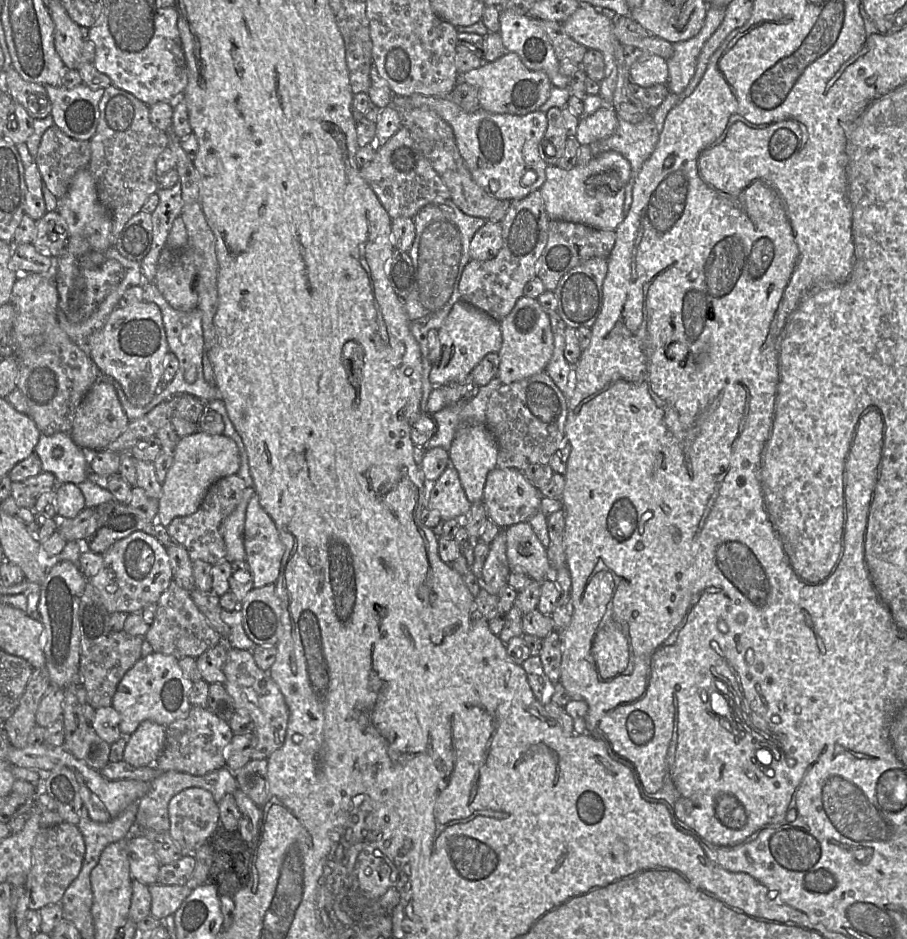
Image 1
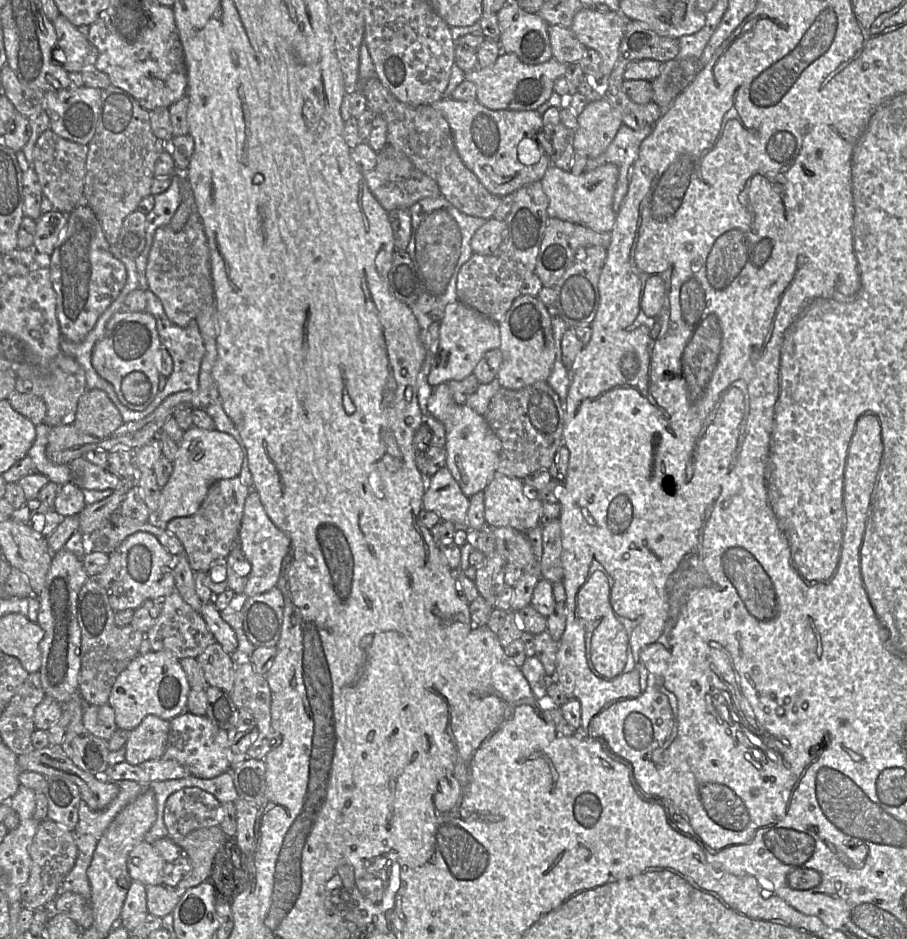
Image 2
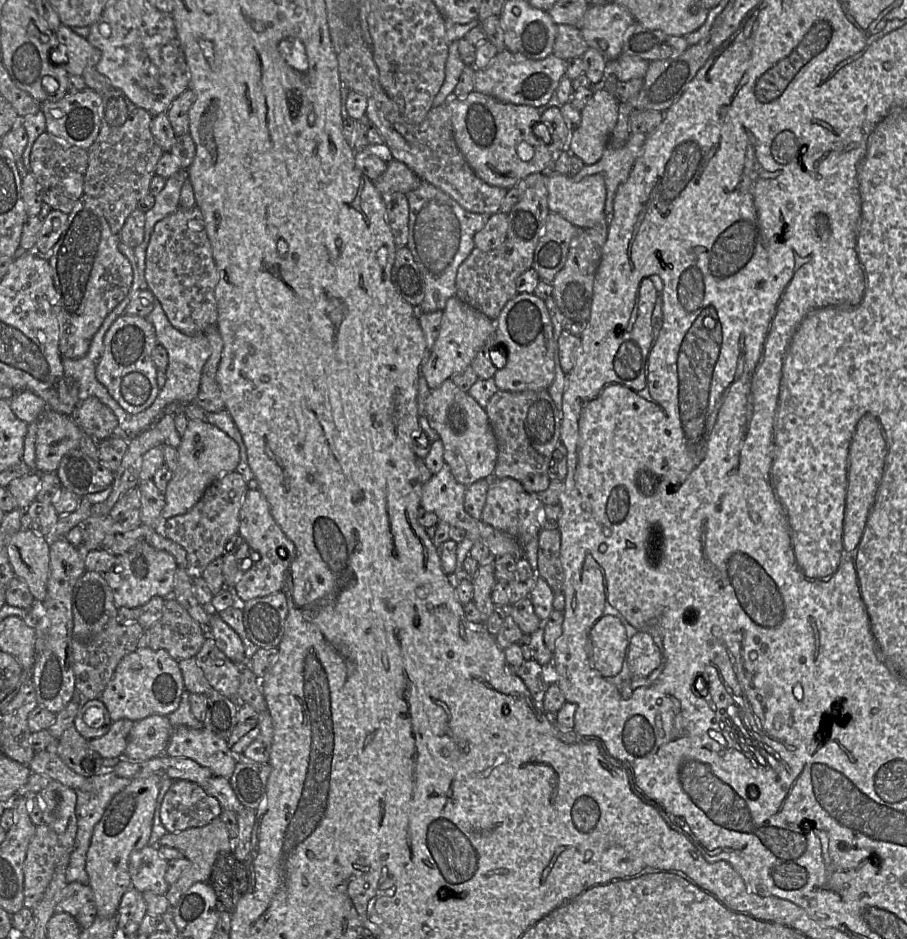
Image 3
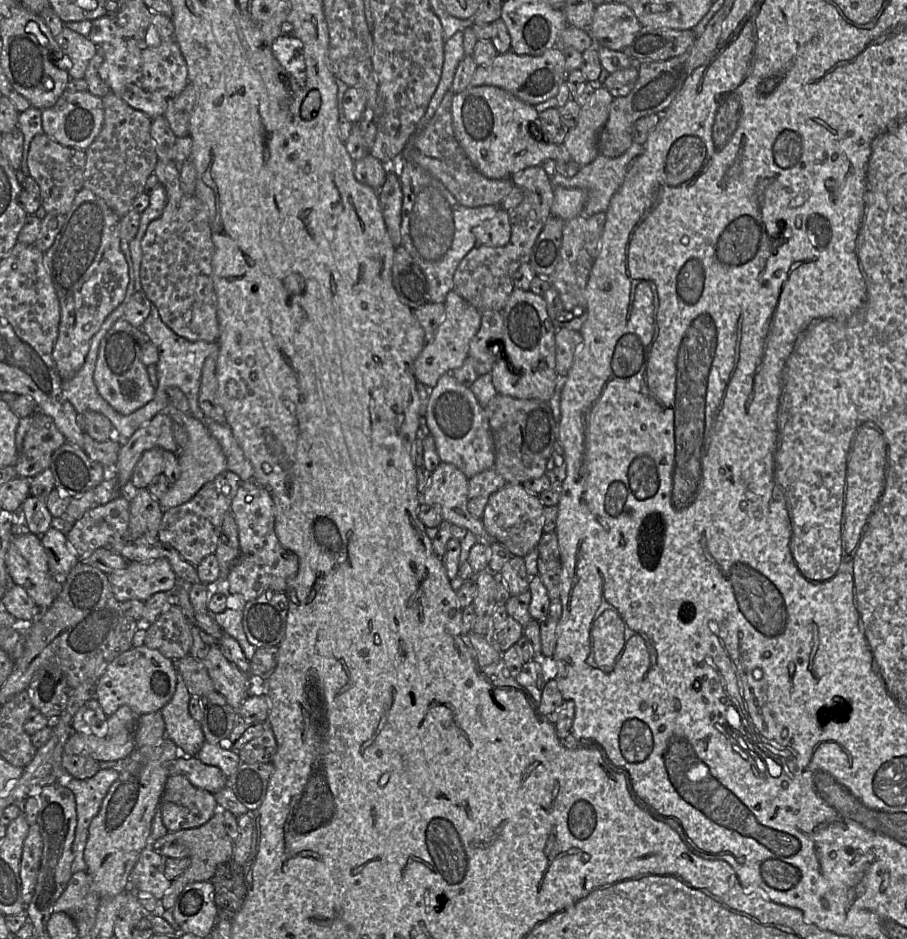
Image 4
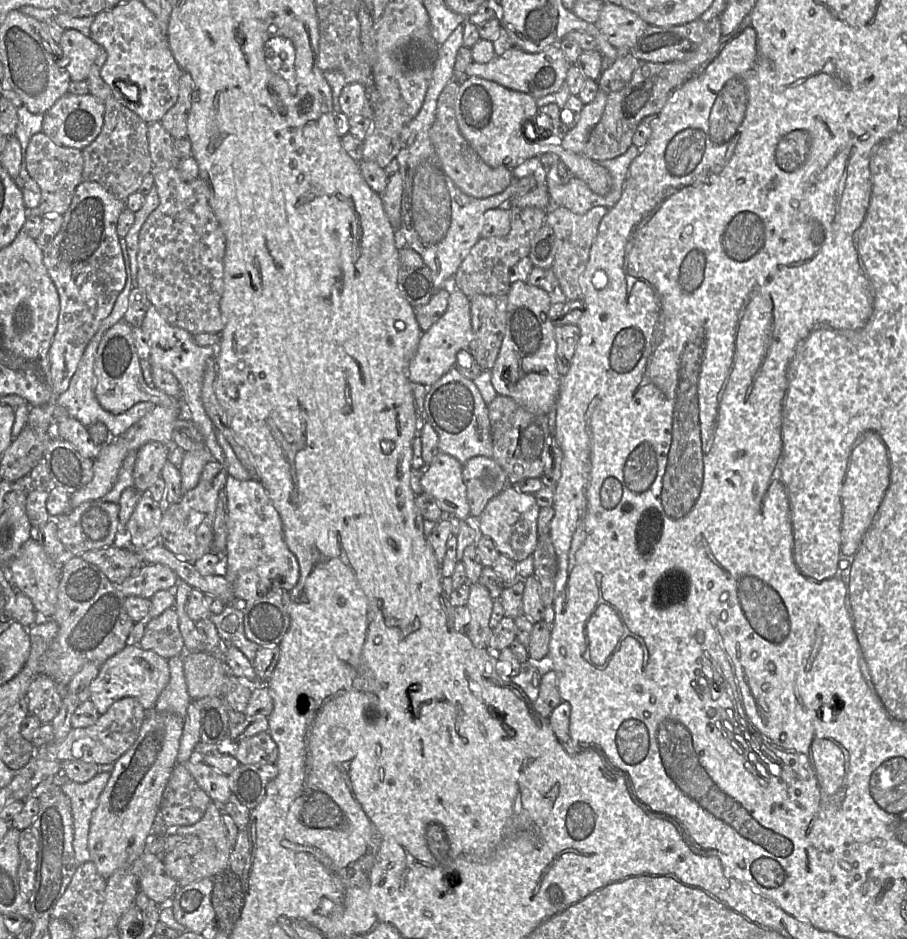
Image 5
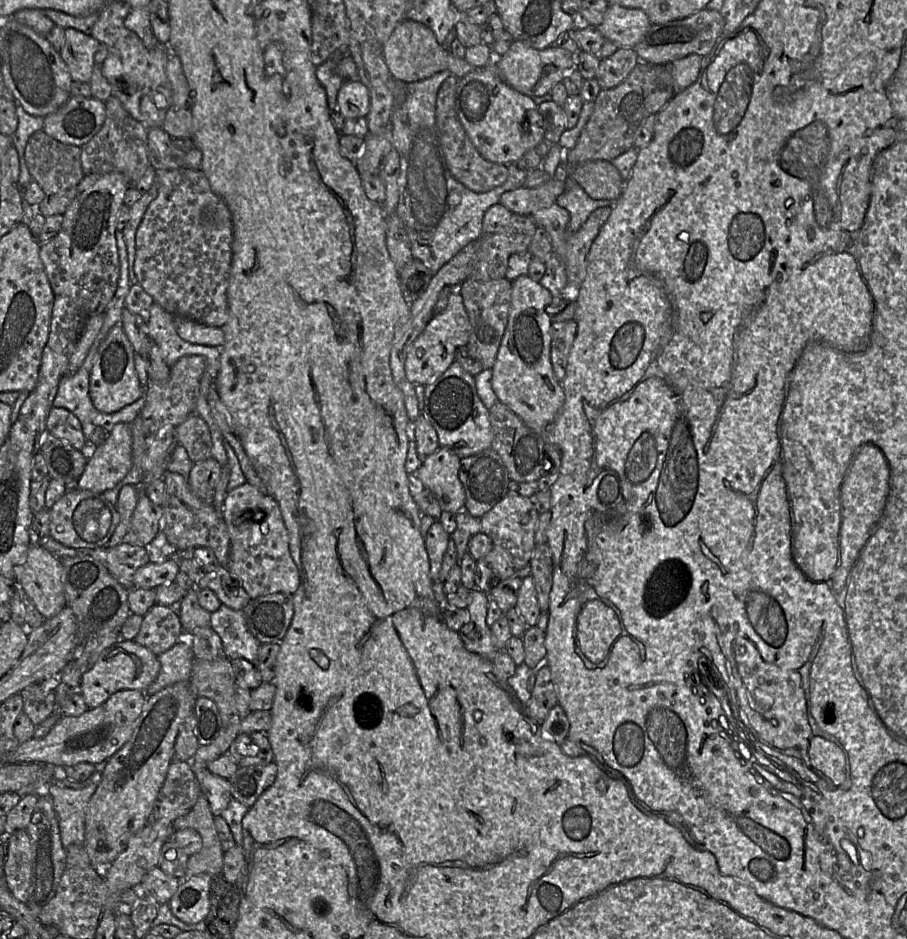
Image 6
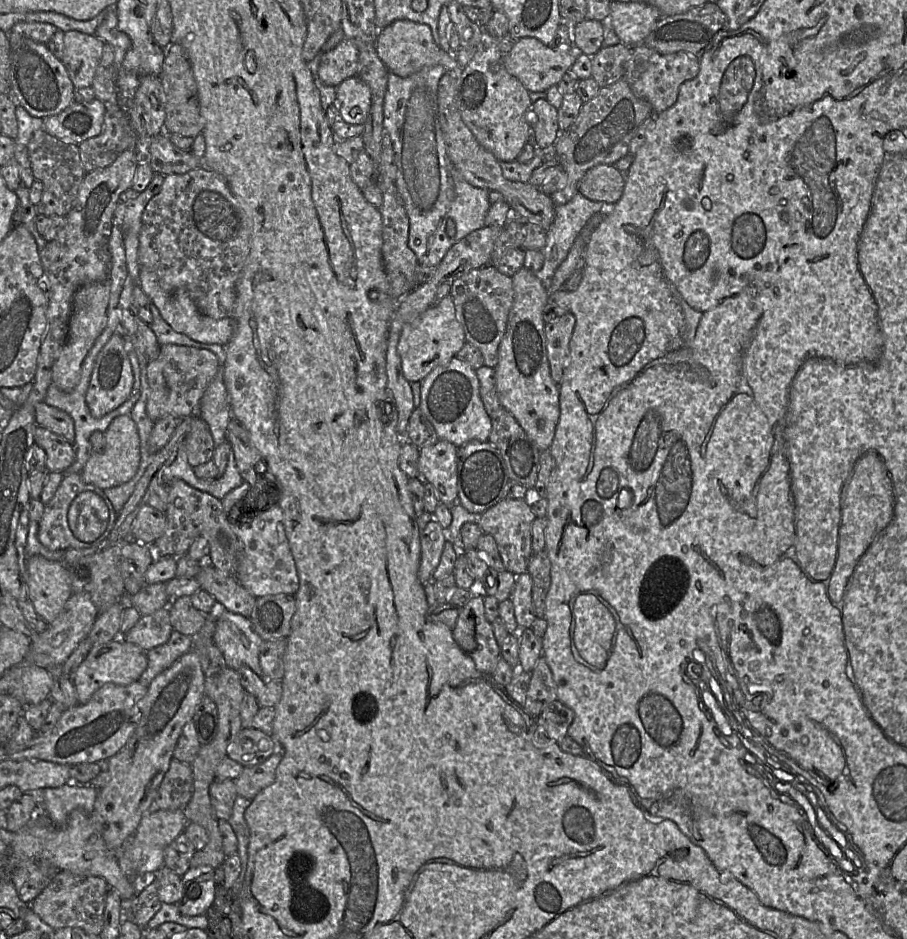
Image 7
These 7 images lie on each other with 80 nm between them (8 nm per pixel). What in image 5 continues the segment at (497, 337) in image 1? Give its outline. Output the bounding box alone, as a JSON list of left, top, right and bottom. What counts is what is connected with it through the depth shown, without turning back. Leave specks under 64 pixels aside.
[409,288,471,387]

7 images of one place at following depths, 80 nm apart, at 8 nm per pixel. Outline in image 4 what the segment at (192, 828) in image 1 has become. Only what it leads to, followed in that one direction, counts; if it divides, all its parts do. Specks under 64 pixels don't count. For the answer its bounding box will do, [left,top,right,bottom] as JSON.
[160,774,218,832]

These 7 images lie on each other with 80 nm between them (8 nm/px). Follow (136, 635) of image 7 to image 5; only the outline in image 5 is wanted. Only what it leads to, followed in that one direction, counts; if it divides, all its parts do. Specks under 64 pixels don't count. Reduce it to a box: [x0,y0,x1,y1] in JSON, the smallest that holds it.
[139,608,185,660]

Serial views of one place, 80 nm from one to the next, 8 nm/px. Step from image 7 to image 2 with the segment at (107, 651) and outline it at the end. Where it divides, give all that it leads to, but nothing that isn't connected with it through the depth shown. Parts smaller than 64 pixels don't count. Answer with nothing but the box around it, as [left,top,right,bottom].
[108,651,191,731]

